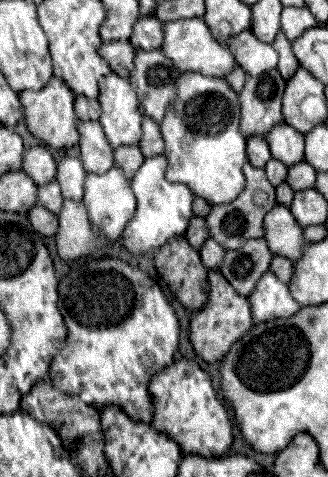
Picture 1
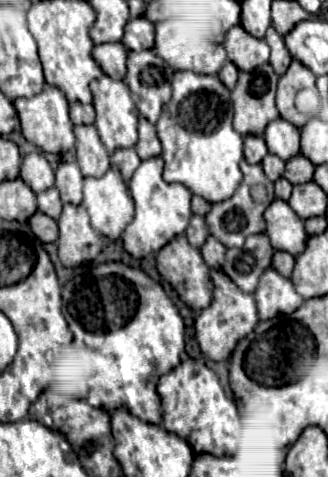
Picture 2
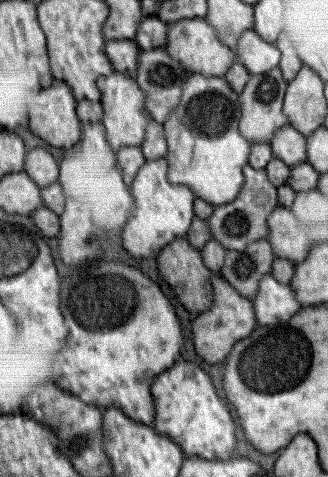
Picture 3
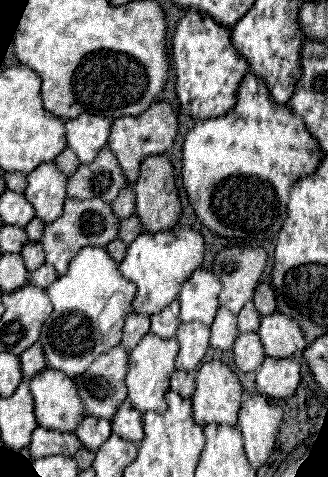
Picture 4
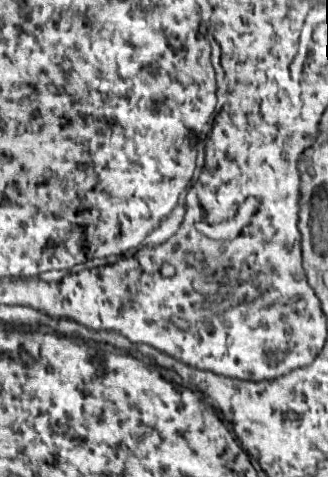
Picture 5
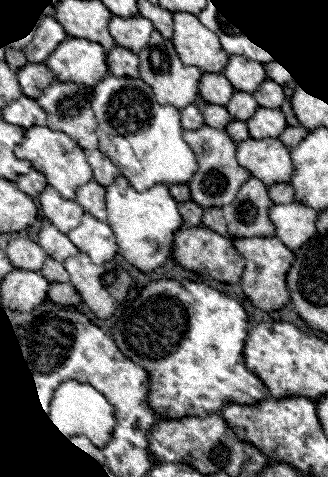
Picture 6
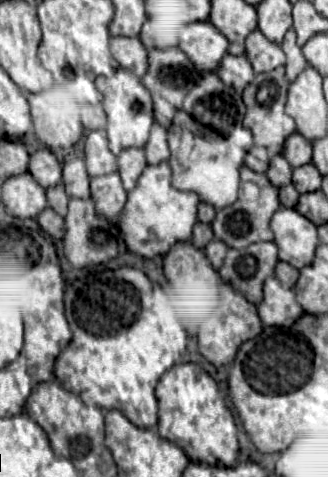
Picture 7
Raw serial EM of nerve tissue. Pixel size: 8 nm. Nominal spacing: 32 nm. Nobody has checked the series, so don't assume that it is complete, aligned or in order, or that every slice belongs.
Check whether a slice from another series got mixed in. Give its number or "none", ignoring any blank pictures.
5

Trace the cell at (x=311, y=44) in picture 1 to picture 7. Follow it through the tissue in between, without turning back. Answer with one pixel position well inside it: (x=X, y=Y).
(x=327, y=53)

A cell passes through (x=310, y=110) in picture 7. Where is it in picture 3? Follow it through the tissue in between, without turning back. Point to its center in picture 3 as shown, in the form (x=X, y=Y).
(x=308, y=86)

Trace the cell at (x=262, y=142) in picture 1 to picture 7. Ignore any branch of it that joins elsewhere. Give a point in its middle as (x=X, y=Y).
(x=257, y=159)

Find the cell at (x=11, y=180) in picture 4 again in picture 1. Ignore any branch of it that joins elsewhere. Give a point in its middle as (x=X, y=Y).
(x=315, y=233)

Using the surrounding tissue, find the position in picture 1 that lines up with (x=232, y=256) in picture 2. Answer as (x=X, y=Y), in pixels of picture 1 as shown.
(x=231, y=259)

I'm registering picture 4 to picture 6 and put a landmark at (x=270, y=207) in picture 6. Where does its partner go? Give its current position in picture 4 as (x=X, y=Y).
(x=83, y=162)

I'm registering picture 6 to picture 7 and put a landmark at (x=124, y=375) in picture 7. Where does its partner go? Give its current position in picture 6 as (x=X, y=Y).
(x=214, y=372)

